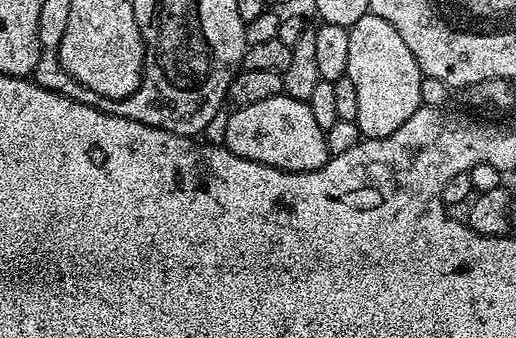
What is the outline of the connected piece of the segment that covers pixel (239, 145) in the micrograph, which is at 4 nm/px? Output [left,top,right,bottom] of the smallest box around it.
[222,93,330,176]

